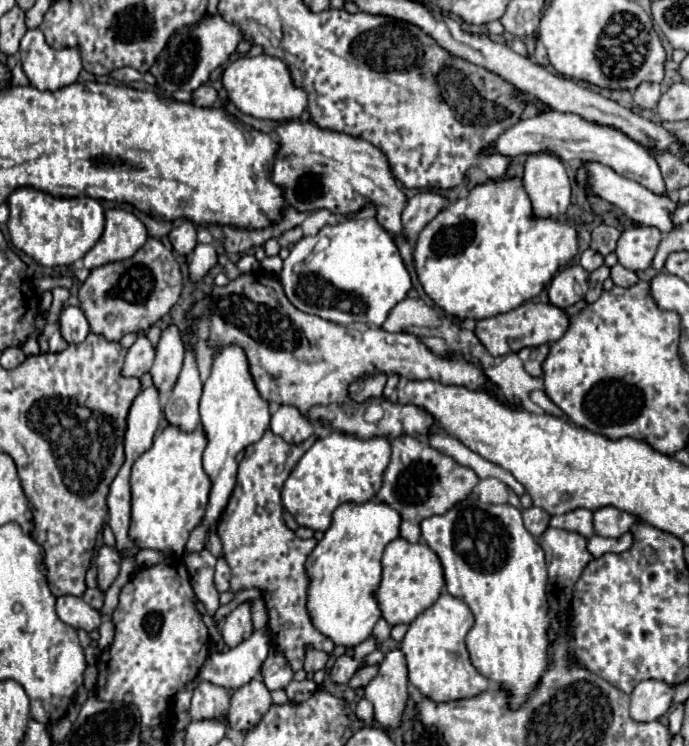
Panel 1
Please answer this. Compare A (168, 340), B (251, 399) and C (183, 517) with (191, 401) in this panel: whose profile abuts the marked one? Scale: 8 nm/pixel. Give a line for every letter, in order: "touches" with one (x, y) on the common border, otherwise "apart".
A: touches (179, 372)
B: touches (198, 404)
C: touches (182, 429)

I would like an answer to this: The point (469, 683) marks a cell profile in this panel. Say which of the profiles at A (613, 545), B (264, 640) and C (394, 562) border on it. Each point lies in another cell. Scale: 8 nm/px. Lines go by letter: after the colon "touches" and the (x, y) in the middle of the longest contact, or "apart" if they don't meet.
A: apart
B: apart
C: touches (428, 607)

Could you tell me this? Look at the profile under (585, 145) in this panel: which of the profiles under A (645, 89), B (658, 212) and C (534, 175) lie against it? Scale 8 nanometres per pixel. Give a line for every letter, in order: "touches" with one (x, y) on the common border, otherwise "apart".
A: apart
B: touches (625, 177)
C: touches (547, 151)

